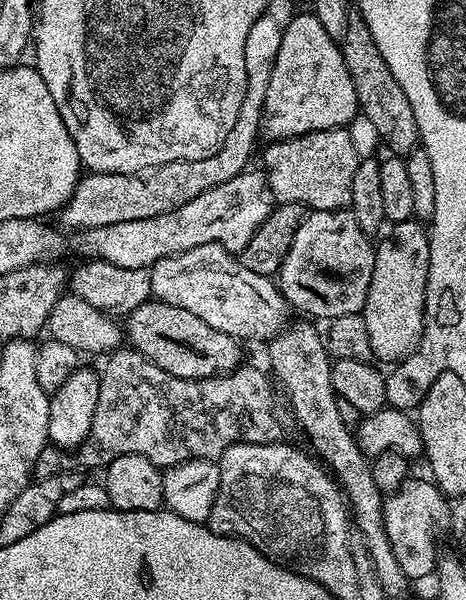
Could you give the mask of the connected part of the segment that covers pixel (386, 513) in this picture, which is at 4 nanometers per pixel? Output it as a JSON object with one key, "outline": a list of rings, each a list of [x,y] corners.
{"outline":[[[409,478],[382,503],[382,522],[390,541],[390,549],[394,551],[394,558],[398,561],[398,569],[402,569],[402,573],[406,573],[410,581],[424,579],[427,575],[429,578],[433,574],[438,561],[436,538],[448,523],[449,500],[435,482],[425,479]]]}

